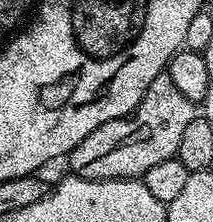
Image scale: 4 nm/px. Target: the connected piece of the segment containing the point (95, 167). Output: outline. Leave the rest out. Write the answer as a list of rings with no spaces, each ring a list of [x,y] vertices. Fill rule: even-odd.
[[[166,74],[153,78],[149,90],[141,98],[135,111],[129,116],[123,116],[113,122],[105,122],[105,126],[97,126],[89,138],[81,138],[74,150],[67,153],[65,163],[74,175],[86,180],[133,180],[141,178],[157,162],[165,162],[175,156],[177,146],[181,146],[181,138],[185,138],[185,130],[189,130],[189,122],[197,118],[196,101],[185,98],[177,86],[173,86],[173,78]]]

